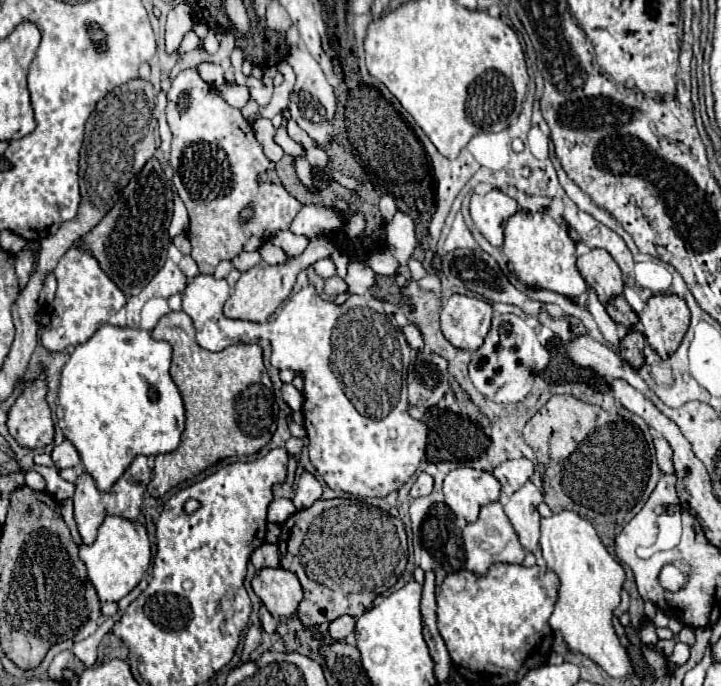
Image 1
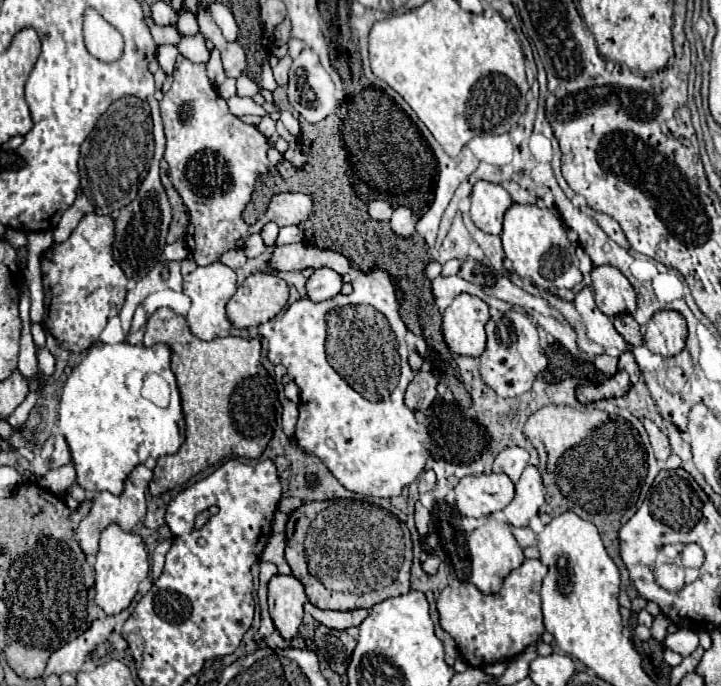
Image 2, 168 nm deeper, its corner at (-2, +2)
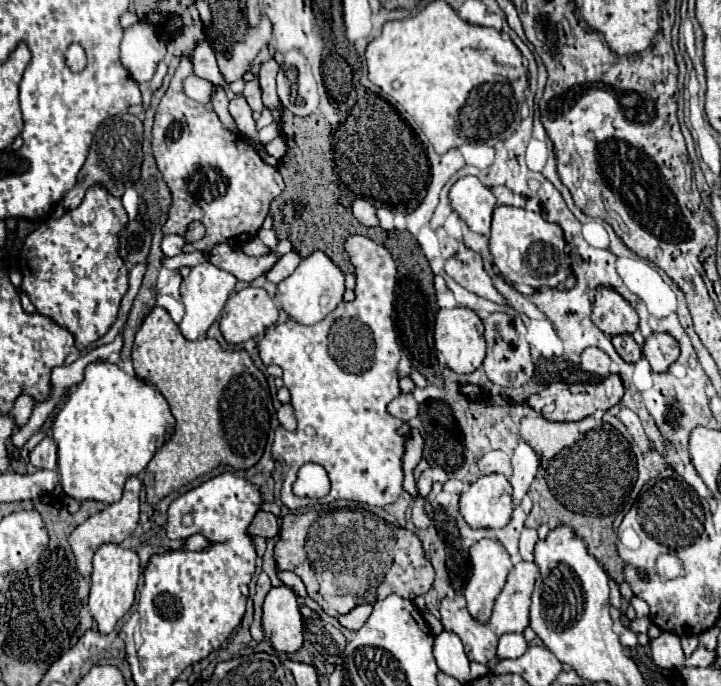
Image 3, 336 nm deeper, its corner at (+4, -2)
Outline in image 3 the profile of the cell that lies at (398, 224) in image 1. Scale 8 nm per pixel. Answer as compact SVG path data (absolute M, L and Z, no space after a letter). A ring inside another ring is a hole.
M379 208L377 210L377 216L379 216L379 226L383 228L383 230L387 230L387 232L391 232L391 230L395 230L395 224L393 224L393 212L391 210L387 210L387 208Z

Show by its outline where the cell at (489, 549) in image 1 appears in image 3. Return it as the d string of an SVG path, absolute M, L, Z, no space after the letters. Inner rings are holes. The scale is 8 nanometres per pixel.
M483 538L469 548L473 572L465 586L467 608L479 622L487 622L513 562L499 540Z

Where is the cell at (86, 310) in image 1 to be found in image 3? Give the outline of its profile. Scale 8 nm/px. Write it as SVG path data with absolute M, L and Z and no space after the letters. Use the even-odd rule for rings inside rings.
M95 186L89 188L85 200L79 208L65 212L59 220L47 220L43 222L35 232L31 232L21 248L21 274L23 284L21 288L33 302L39 314L53 320L57 326L69 330L75 336L75 348L85 350L89 344L99 340L109 326L115 322L121 298L127 292L127 268L123 260L117 256L117 236L127 224L127 212L121 206L121 200L113 198L111 194L103 192L103 188Z

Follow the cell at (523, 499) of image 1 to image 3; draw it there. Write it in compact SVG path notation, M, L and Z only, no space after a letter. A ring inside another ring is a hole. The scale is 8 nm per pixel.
M521 442L511 456L511 464L513 464L513 476L509 478L509 482L513 486L513 504L519 506L539 470L539 458L527 442Z

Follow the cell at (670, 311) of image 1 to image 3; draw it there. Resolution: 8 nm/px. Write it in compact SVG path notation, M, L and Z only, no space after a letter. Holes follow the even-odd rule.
M655 332L645 340L643 356L649 360L653 372L663 372L679 358L679 342L671 334Z

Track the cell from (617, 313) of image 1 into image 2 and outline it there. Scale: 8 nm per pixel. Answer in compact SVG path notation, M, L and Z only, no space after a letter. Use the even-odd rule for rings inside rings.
M629 314L615 316L613 324L615 324L617 332L623 336L623 340L629 346L641 346L643 344L643 336L641 336L641 330L639 330L639 324L635 322L633 316L629 316Z

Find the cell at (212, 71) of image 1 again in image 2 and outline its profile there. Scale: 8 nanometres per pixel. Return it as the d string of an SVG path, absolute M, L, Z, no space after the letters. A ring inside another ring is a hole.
M197 32L195 36L181 34L181 40L177 42L177 50L191 62L207 62L209 60L209 50L205 48L205 38L201 32Z

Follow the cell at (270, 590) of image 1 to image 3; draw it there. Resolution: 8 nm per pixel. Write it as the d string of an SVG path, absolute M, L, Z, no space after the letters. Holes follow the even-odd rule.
M287 586L271 588L263 602L263 630L279 652L297 652L303 644L303 620L297 594Z

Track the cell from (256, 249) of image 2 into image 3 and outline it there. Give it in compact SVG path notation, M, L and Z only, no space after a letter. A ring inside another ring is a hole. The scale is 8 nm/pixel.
M253 238L251 242L247 242L247 244L243 246L243 252L245 252L247 256L263 256L263 254L269 252L269 248L267 248L259 238Z

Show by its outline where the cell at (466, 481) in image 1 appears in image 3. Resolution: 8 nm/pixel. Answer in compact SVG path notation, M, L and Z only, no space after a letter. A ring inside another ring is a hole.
M503 474L481 476L459 498L459 512L471 528L503 528L511 518L511 484Z

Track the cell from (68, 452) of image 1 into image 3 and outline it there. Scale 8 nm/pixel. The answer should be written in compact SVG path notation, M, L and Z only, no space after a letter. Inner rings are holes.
M45 436L35 450L31 452L31 464L35 468L45 468L45 470L57 470L57 444L51 436Z

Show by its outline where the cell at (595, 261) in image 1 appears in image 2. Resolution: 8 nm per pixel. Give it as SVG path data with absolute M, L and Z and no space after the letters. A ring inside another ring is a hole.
M613 266L593 268L591 280L597 306L605 316L615 318L617 314L635 314L637 294L629 280L617 268Z

